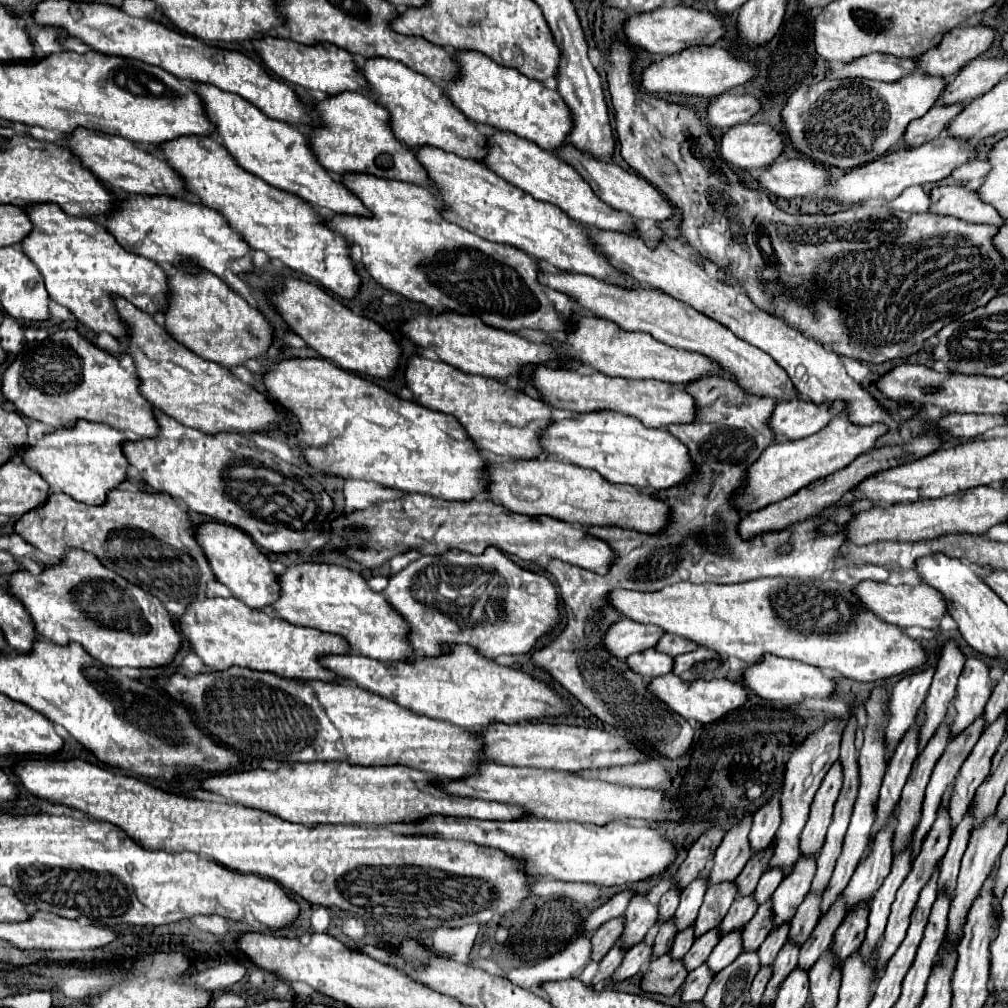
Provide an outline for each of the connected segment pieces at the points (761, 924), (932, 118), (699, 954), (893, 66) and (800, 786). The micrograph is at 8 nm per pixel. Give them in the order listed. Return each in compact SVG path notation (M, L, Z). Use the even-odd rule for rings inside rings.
M768 901L766 905L762 905L762 909L756 911L756 915L750 919L750 923L742 929L742 933L740 933L742 951L756 951L772 929L774 929L774 925L770 925L770 901Z
M954 103L954 105L934 105L934 109L930 109L924 117L920 117L918 121L912 121L904 133L904 141L908 147L918 147L924 145L926 141L932 141L934 137L938 137L948 125L950 121L964 109L966 103Z
M718 929L706 933L706 937L698 937L698 941L694 941L694 945L690 947L690 951L684 955L684 967L686 971L694 971L696 967L706 963L706 957L712 953L714 945L718 943Z
M874 53L870 57L862 57L858 61L852 61L848 65L842 65L828 73L828 77L862 77L872 81L898 81L910 73L914 73L918 67L916 59L900 59L890 55Z
M830 719L818 733L814 733L812 737L808 737L790 757L788 765L786 765L786 775L784 775L784 789L782 789L782 797L780 797L780 811L782 811L782 823L780 829L776 833L776 845L774 845L774 857L768 863L768 869L780 869L784 877L788 877L794 869L794 863L800 857L800 849L798 849L798 841L800 841L800 833L808 821L808 813L810 813L810 805L812 799L824 779L824 775L828 773L828 769L838 761L838 753L840 753L840 735L842 735L842 721L840 719Z

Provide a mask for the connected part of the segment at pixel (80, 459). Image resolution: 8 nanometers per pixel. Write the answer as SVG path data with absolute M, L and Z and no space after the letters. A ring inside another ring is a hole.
M78 421L74 429L58 429L44 435L38 445L22 453L22 463L38 469L48 481L50 491L62 491L86 505L104 505L108 493L128 479L128 459L122 453L122 445L128 437L102 423Z

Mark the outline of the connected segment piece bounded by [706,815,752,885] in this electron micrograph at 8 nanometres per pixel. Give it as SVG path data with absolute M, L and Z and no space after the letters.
M746 815L738 825L734 825L722 839L714 861L706 873L710 885L734 881L734 877L744 869L746 861L750 859L750 843L746 841L750 833L752 817Z

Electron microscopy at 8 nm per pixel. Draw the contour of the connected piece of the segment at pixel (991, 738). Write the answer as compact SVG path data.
M1002 715L996 721L996 725L992 725L990 729L984 729L982 737L978 739L978 743L974 747L974 753L962 765L962 769L960 769L956 781L954 781L950 801L948 801L952 833L958 827L958 823L964 819L964 813L968 811L970 801L976 795L976 789L988 777L992 755L996 753L996 749L998 749L1000 741L1004 739L1004 735L1006 735L1006 715Z

